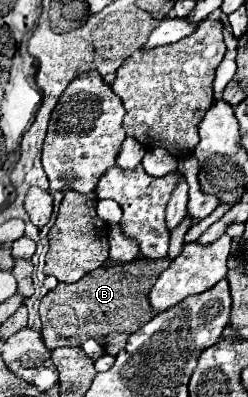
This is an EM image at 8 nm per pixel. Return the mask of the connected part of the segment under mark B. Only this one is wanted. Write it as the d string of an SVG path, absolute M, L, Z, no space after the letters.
M139 258L115 268L97 268L83 276L75 284L59 282L53 292L47 292L41 298L41 336L49 350L59 346L81 346L85 340L97 340L111 356L125 348L129 336L147 324L153 314L147 302L147 292L153 288L159 274L167 268L171 260L147 260Z

